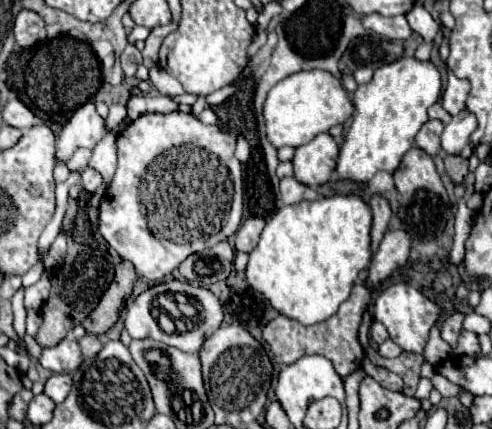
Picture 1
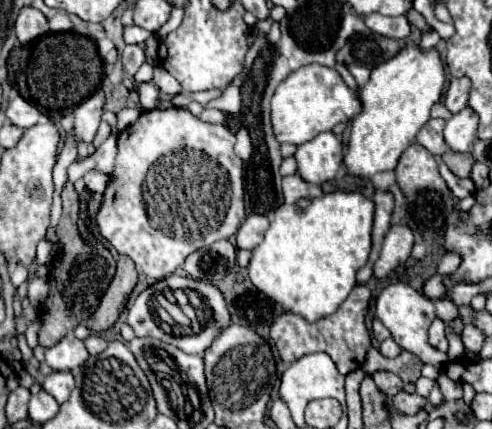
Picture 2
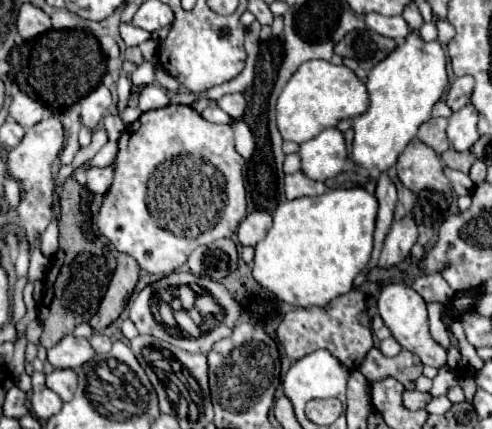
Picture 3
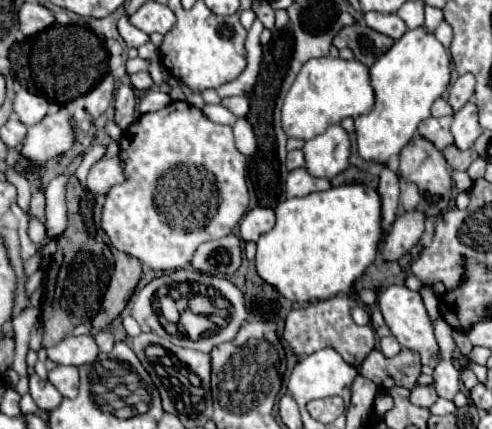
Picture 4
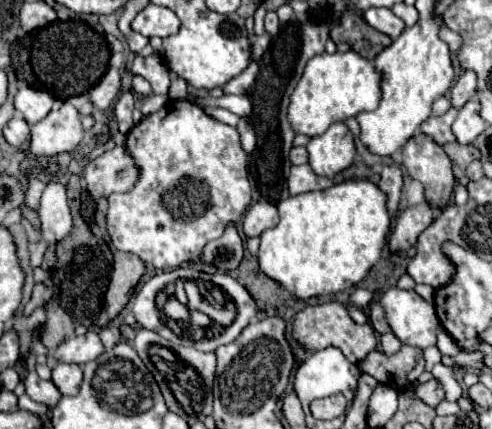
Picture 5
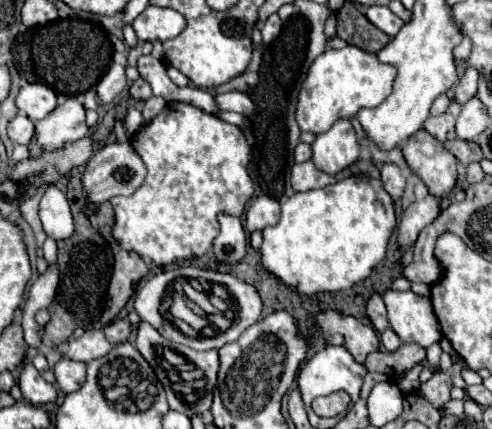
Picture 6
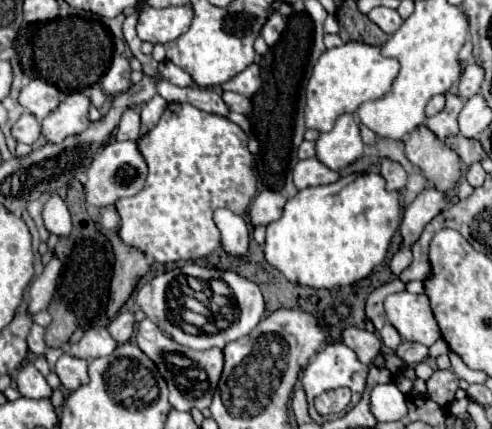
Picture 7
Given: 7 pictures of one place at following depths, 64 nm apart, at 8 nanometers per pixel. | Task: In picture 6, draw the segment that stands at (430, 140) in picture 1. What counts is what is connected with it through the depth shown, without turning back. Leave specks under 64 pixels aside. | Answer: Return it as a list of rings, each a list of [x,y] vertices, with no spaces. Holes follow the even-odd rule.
[[[452,100],[452,104],[448,106],[448,110],[440,116],[430,116],[426,122],[424,122],[424,130],[430,132],[438,142],[446,142],[446,140],[454,140],[456,138],[456,132],[454,132],[454,122],[456,122],[456,116],[460,112],[460,104],[456,104]]]

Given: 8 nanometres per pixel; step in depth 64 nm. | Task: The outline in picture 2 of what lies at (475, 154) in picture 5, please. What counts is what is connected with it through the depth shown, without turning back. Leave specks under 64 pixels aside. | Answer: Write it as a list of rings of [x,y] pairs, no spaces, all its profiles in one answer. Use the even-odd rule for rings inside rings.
[[[446,152],[442,156],[442,160],[446,162],[446,166],[450,168],[452,174],[456,174],[458,178],[468,178],[470,176],[470,170],[472,170],[472,164],[474,164],[474,158],[470,152],[464,152],[464,154],[458,154],[458,152]]]

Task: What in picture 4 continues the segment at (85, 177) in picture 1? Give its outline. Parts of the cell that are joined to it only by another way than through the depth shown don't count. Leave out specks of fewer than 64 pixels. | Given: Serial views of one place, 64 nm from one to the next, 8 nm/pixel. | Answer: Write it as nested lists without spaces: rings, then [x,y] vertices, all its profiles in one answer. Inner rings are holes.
[[[114,156],[114,158],[108,158],[108,160],[100,160],[90,168],[88,190],[92,194],[106,194],[120,180],[124,180],[120,158]]]

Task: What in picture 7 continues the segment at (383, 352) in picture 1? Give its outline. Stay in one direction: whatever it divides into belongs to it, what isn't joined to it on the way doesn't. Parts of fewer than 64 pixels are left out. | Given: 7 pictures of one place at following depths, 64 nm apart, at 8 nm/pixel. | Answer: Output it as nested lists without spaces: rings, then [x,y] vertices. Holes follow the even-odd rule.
[[[386,322],[386,326],[384,326],[384,328],[382,328],[378,334],[380,334],[382,344],[384,344],[384,346],[388,346],[390,350],[396,350],[396,348],[400,346],[400,342],[402,342],[400,334],[396,332],[396,328],[394,328],[392,324],[388,324],[388,322]]]

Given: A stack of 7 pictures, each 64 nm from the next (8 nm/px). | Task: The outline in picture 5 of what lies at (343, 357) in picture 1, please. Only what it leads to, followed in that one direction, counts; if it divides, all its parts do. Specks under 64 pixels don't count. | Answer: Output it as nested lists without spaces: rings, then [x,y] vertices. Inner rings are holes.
[[[324,302],[324,304],[316,304],[316,306],[306,306],[304,310],[294,314],[292,320],[292,338],[306,350],[322,350],[328,346],[340,348],[342,354],[350,360],[350,362],[362,362],[368,352],[372,352],[376,348],[376,332],[370,324],[356,324],[350,316],[344,304],[340,302]]]

